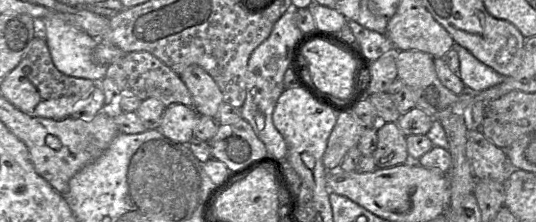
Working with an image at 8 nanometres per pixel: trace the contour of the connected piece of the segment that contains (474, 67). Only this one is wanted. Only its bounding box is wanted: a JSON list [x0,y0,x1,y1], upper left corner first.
[453,42,505,91]

